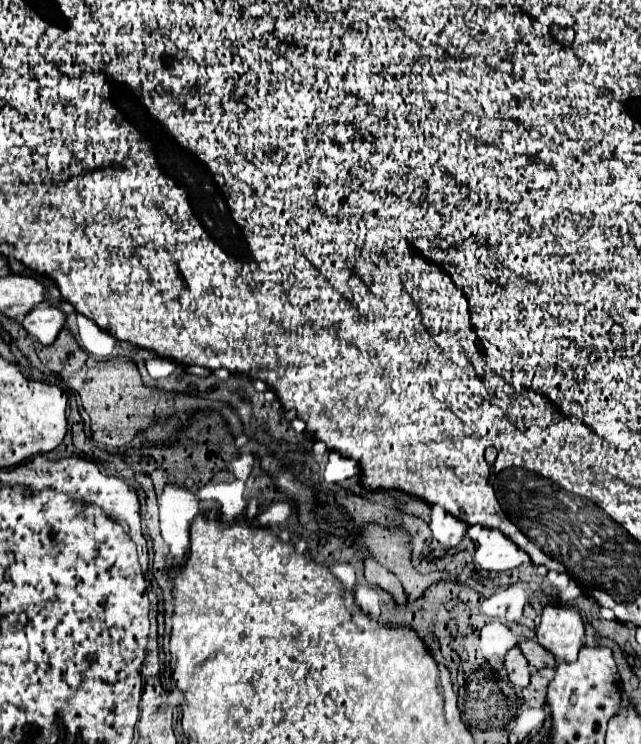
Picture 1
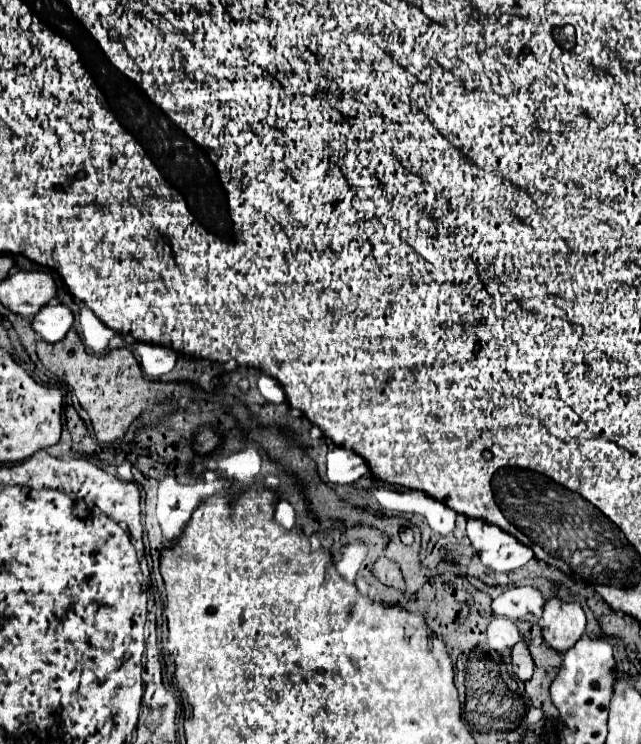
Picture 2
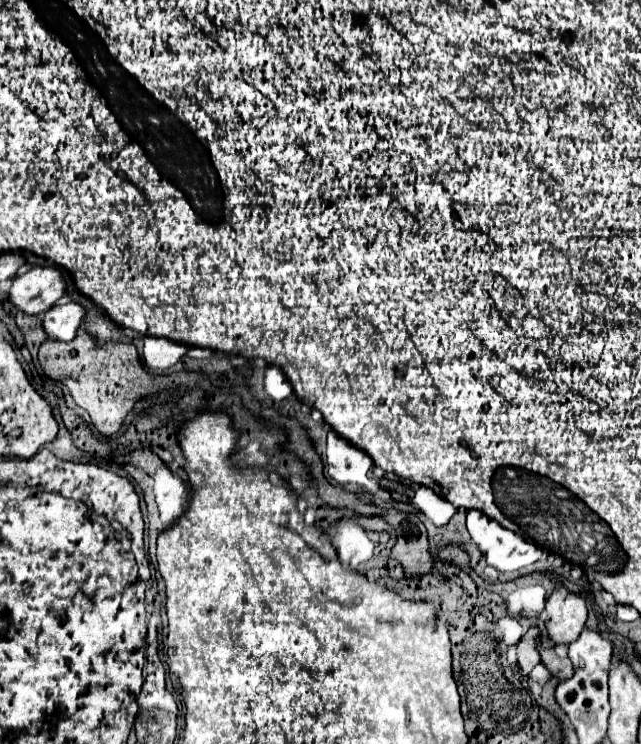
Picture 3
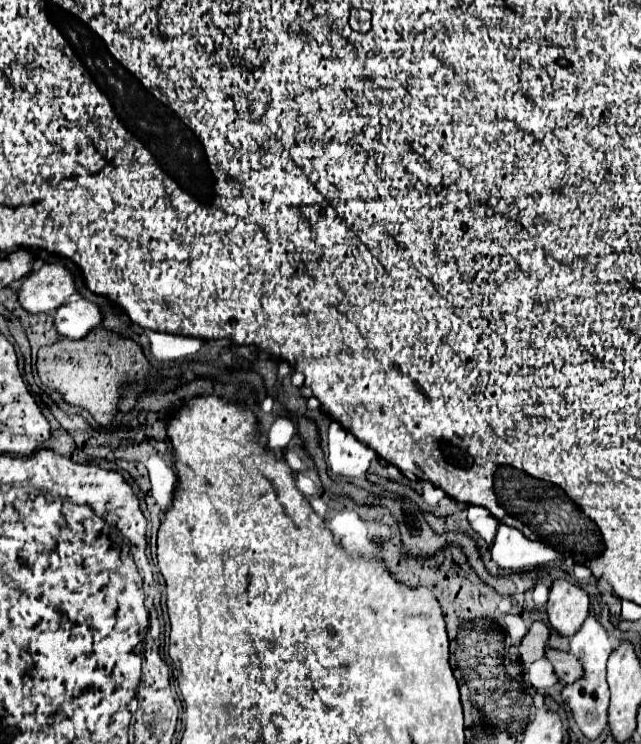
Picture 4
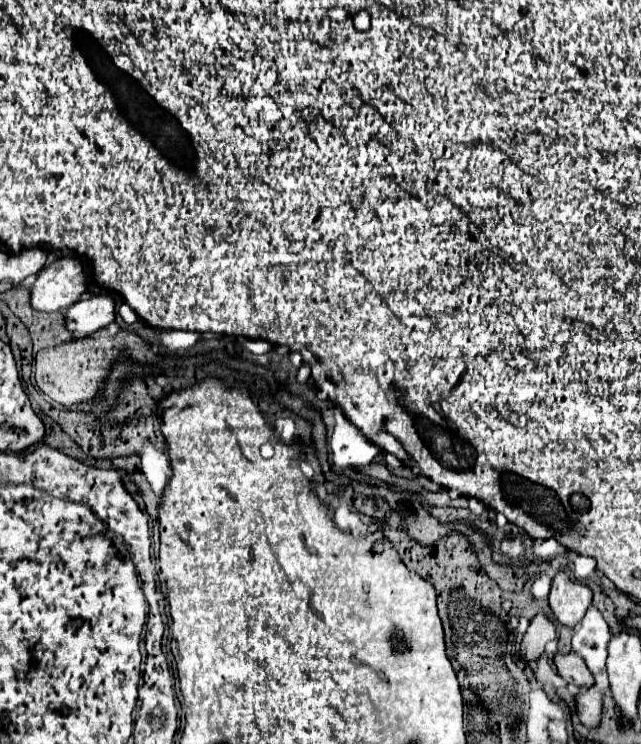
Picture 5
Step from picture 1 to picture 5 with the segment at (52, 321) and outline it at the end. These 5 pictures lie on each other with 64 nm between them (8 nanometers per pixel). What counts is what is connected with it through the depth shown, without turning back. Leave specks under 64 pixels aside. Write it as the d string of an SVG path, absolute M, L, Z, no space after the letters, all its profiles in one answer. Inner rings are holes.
M94 296L72 304L64 314L64 324L74 336L90 336L114 320L114 298Z

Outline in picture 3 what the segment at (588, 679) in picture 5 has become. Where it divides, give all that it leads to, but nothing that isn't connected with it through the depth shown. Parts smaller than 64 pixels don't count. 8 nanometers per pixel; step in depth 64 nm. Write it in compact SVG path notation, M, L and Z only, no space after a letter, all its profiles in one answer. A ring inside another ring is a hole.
M538 646L538 652L540 652L540 660L542 660L542 664L554 674L554 676L558 676L560 680L566 680L566 678L570 678L572 676L572 664L570 664L570 660L568 658L558 658L556 654L554 654L554 648L552 646Z

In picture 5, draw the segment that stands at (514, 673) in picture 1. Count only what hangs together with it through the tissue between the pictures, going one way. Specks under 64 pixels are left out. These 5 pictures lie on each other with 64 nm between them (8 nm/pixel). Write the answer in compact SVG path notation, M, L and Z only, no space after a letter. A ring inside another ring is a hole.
M538 614L530 622L530 626L528 626L526 634L524 634L520 654L528 662L534 662L544 654L544 646L548 644L548 640L554 640L554 638L556 638L556 626L544 614Z

